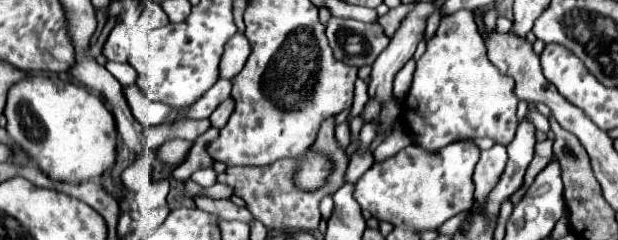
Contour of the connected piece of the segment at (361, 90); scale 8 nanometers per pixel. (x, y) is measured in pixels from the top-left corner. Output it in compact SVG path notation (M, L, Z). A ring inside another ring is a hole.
M358 80L358 82L356 82L356 92L354 92L352 114L350 114L350 118L347 119L348 123L352 120L352 116L356 116L356 114L364 108L364 104L366 104L366 102L368 102L368 86L366 86L366 82L364 82L364 80Z

